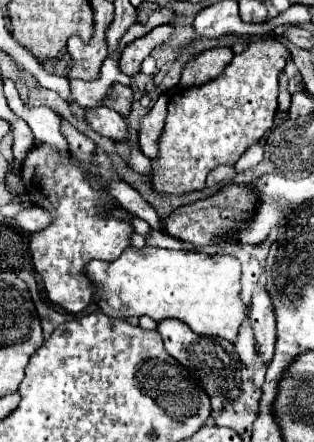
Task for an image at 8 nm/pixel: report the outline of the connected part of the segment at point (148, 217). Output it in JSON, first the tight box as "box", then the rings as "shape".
{"box":[106,181,166,233],"shape":[[[114,181],[114,183],[110,183],[106,189],[110,191],[110,195],[114,195],[114,197],[118,199],[118,203],[124,205],[126,211],[130,211],[130,213],[138,215],[140,219],[144,219],[152,229],[156,229],[156,231],[160,231],[160,233],[166,233],[166,231],[164,231],[164,225],[162,225],[162,221],[158,219],[158,215],[156,215],[156,211],[152,209],[152,205],[150,205],[148,201],[144,201],[142,195],[140,195],[134,187],[126,185],[124,181]]]}

